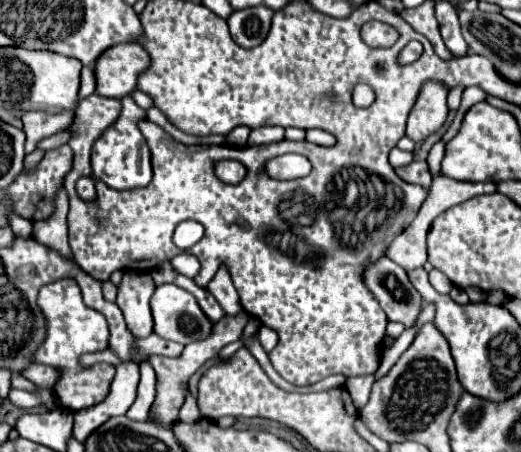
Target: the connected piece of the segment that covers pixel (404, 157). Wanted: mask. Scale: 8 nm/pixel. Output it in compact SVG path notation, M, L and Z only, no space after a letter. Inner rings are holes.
M394 148L392 152L390 152L390 164L394 166L394 168L398 168L398 166L406 166L406 164L410 164L414 158L412 158L412 152L404 152L404 150L400 150L400 148Z

